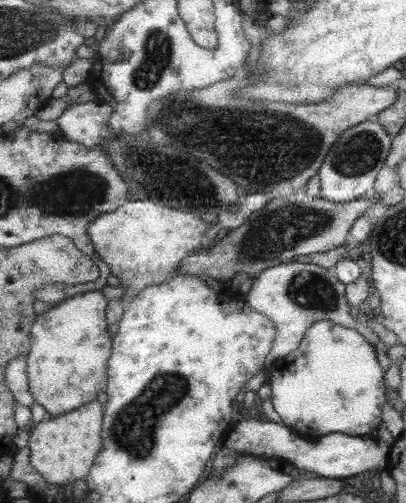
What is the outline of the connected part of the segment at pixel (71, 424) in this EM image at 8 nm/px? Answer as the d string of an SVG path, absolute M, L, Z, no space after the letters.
M89 403L61 416L50 416L32 430L28 446L31 449L32 465L51 484L69 484L85 480L99 453L103 450L104 406Z

